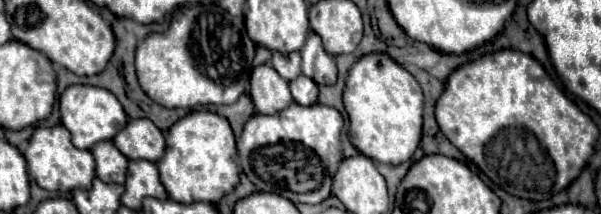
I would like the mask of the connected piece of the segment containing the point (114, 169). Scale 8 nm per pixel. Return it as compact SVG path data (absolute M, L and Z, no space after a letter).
M100 141L92 147L92 155L96 159L96 175L104 183L122 185L126 179L128 159L114 147L112 141Z

